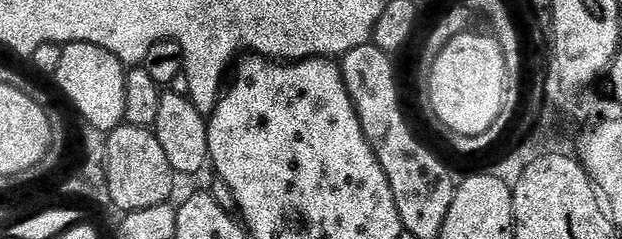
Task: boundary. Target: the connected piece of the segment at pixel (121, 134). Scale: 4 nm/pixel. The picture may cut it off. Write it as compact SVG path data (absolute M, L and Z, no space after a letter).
M123 123L107 135L108 174L110 204L117 207L119 213L144 209L147 206L167 203L172 197L176 174L168 164L159 140L149 128L134 127Z

